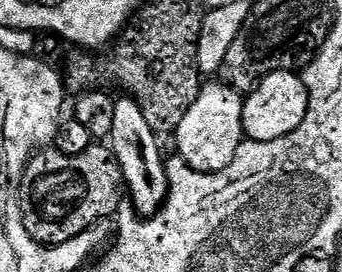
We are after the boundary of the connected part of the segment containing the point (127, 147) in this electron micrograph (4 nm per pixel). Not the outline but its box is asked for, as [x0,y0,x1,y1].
[108,96,171,216]

